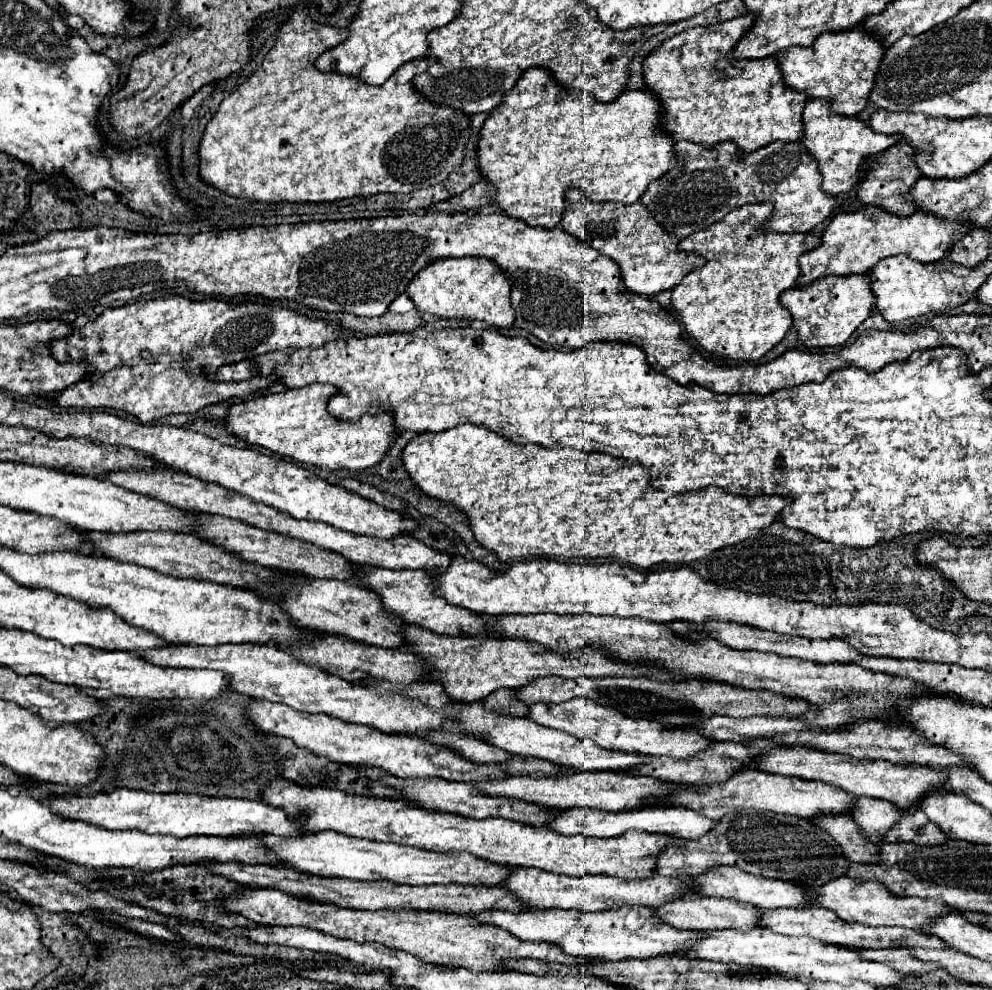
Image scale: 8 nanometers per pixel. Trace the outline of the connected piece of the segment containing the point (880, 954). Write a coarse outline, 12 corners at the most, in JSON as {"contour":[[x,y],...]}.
{"contour":[[857,951],[863,959],[881,961],[905,973],[929,973],[939,963],[925,963],[897,951]]}

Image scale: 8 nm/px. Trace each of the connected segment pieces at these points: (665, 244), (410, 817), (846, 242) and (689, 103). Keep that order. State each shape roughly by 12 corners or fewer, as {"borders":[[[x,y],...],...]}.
{"borders":[[[567,189],[561,227],[609,255],[631,293],[673,289],[705,263],[641,201]],[[275,779],[311,833],[469,851],[509,867],[647,879],[667,835],[613,839]],[[925,211],[839,213],[797,285],[907,255],[939,261],[971,229]],[[753,13],[643,61],[675,141],[741,153],[803,137],[777,57],[717,69]]]}

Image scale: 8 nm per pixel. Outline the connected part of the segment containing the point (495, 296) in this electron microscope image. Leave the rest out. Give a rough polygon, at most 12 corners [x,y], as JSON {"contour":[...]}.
{"contour":[[487,257],[437,259],[409,283],[421,313],[509,329],[511,279]]}

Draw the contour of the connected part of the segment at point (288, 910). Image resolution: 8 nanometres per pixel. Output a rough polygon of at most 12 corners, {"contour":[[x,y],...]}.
{"contour":[[277,889],[229,899],[261,925],[379,941],[425,963],[507,971],[507,959],[583,965],[461,915],[359,911]]}

